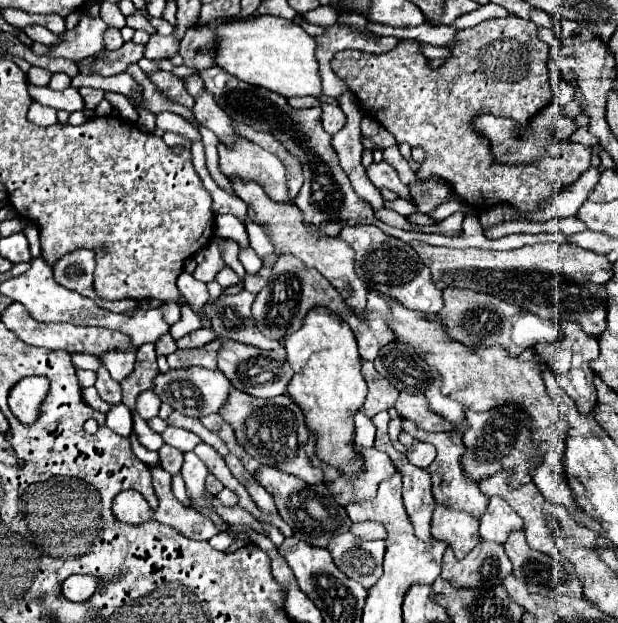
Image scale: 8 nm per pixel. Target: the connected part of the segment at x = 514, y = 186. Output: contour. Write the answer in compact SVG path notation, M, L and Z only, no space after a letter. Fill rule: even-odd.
M518 16L492 18L480 22L474 28L458 32L458 44L454 46L454 56L438 70L430 70L428 60L422 56L414 40L400 40L394 50L386 54L368 54L360 50L342 50L332 58L332 70L350 86L356 94L364 114L376 118L390 134L394 134L398 144L408 142L412 148L420 146L424 150L424 160L418 164L418 178L440 178L452 186L454 194L474 210L484 210L500 202L512 204L520 210L530 210L538 202L550 198L556 188L572 184L578 176L590 168L592 150L580 144L556 142L548 148L546 158L536 164L494 164L490 158L490 142L476 136L470 130L470 120L480 110L494 116L506 116L526 126L532 116L550 106L552 86L548 76L548 52L550 46L538 38L538 26L532 20L522 20Z

